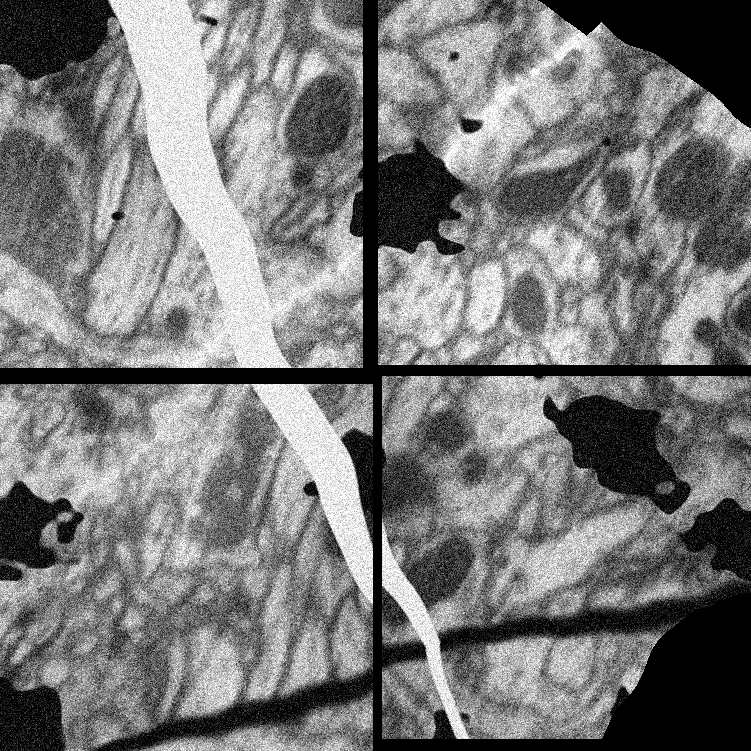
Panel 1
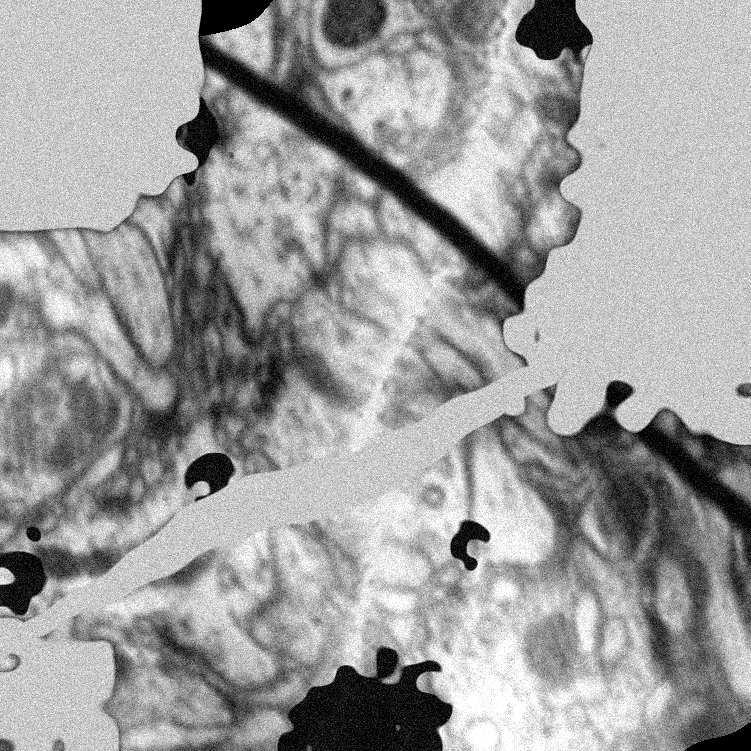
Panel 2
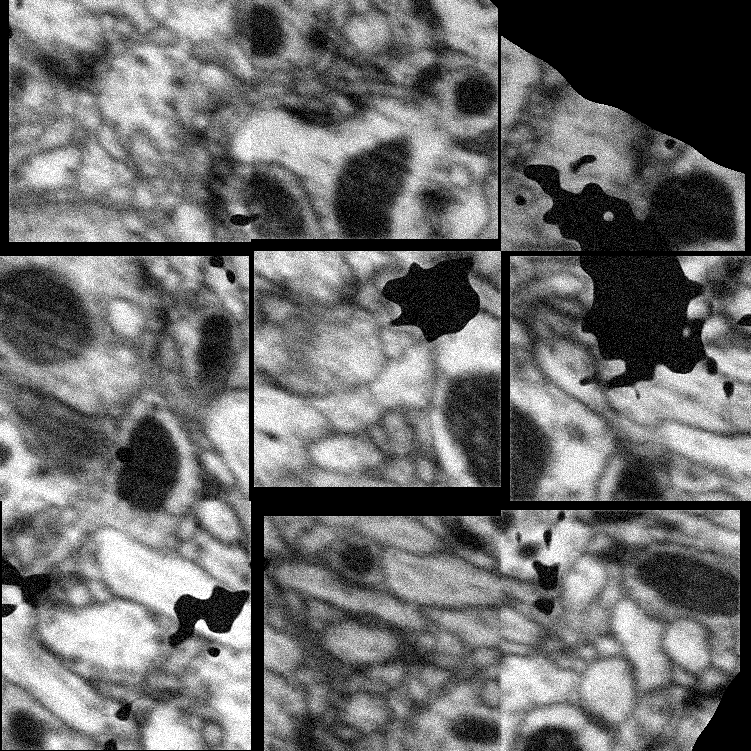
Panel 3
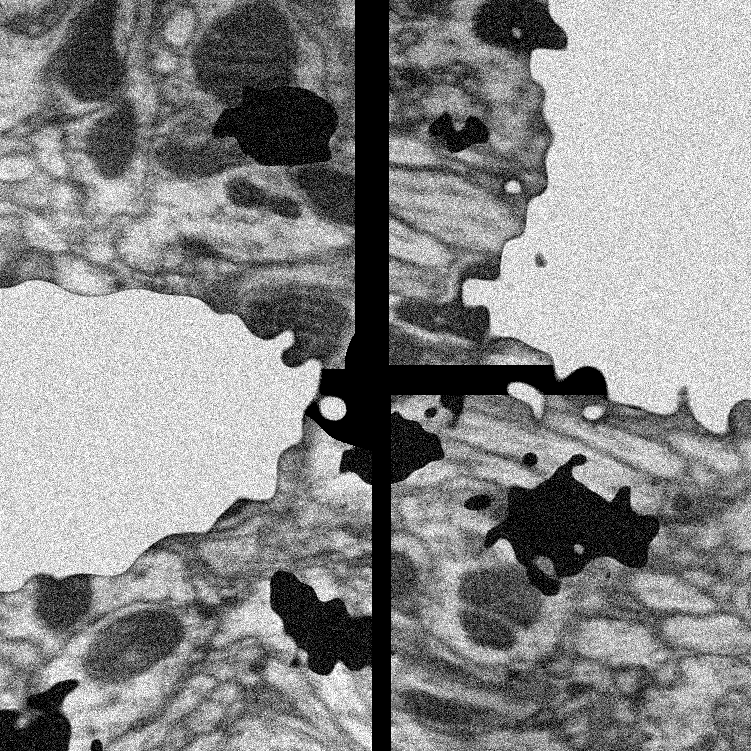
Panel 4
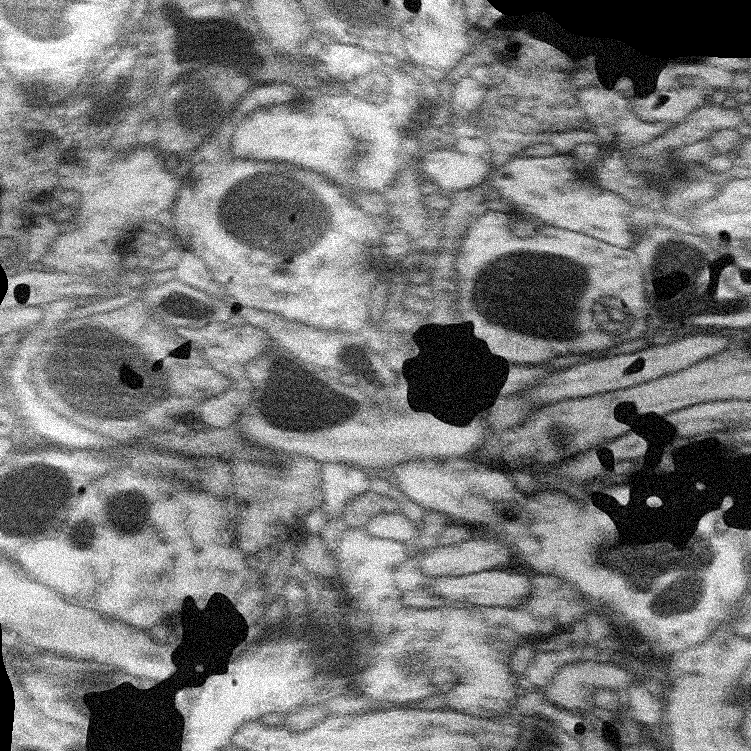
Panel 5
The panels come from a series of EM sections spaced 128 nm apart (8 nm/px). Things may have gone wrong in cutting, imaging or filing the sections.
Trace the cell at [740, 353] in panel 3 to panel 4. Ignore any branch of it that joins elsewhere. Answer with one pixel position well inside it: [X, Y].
[407, 151]

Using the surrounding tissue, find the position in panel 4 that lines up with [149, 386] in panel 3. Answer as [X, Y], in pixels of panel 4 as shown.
[141, 77]

